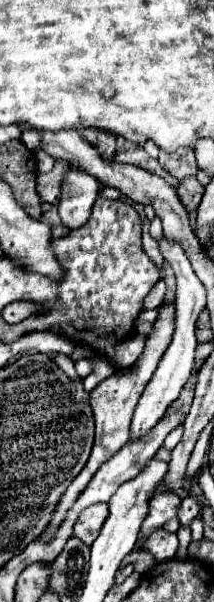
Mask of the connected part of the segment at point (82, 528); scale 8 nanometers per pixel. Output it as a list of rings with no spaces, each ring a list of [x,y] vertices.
[[[105,502],[93,504],[87,510],[81,512],[77,524],[75,524],[75,536],[85,542],[87,546],[93,544],[93,540],[99,536],[99,530],[103,526],[103,522],[109,516],[109,506]]]

